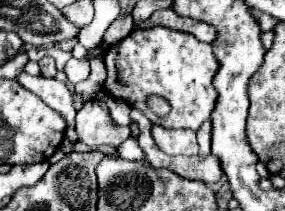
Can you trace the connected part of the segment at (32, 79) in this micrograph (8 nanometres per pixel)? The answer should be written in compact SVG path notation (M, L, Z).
M28 72L18 74L16 78L26 90L34 92L42 102L64 116L67 128L75 127L76 108L74 108L74 94L68 90L64 82L48 80L42 76L30 76Z

